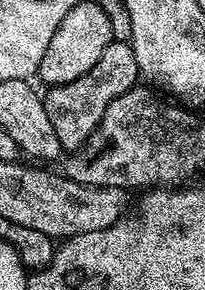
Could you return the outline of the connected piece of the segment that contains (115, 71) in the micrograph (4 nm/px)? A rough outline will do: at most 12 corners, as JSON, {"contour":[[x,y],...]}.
{"contour":[[130,41],[50,87],[43,107],[64,151],[81,147],[105,108],[140,81]]}

